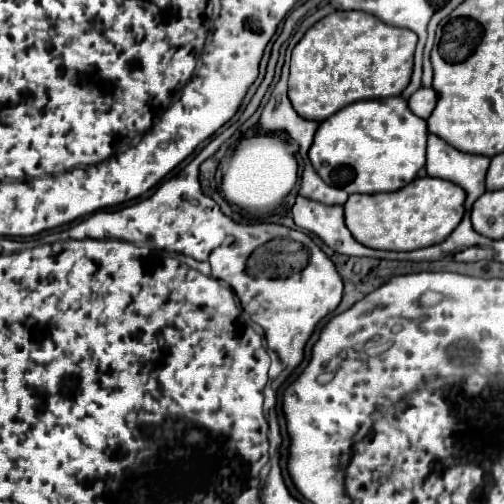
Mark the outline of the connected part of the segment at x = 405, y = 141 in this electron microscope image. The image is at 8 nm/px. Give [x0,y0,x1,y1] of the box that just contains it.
[309,97,427,193]

